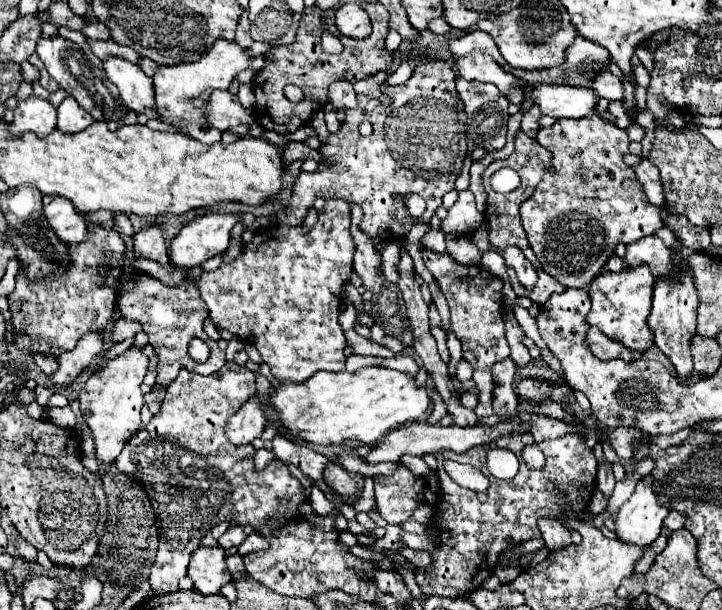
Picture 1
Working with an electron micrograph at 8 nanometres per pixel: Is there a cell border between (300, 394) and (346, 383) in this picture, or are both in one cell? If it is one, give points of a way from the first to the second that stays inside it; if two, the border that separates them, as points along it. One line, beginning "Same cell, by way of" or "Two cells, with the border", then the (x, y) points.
Same cell, by way of (323, 396)

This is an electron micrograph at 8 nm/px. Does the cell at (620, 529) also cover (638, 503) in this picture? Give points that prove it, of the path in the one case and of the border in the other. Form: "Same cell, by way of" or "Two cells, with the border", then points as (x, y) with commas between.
Same cell, by way of (630, 528)

